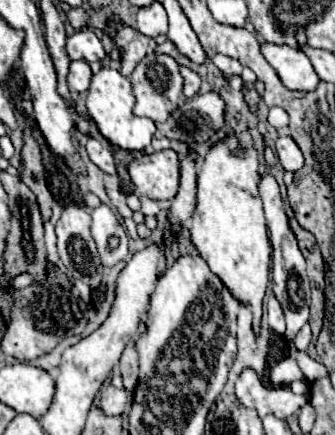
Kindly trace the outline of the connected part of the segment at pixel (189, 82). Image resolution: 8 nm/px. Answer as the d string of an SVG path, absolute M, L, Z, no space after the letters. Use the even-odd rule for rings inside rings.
M181 67L181 75L185 77L185 87L183 87L183 93L185 93L185 97L193 97L193 95L197 95L197 91L199 91L199 85L201 85L201 79L199 79L199 75L197 75L195 71L187 69L187 67Z

